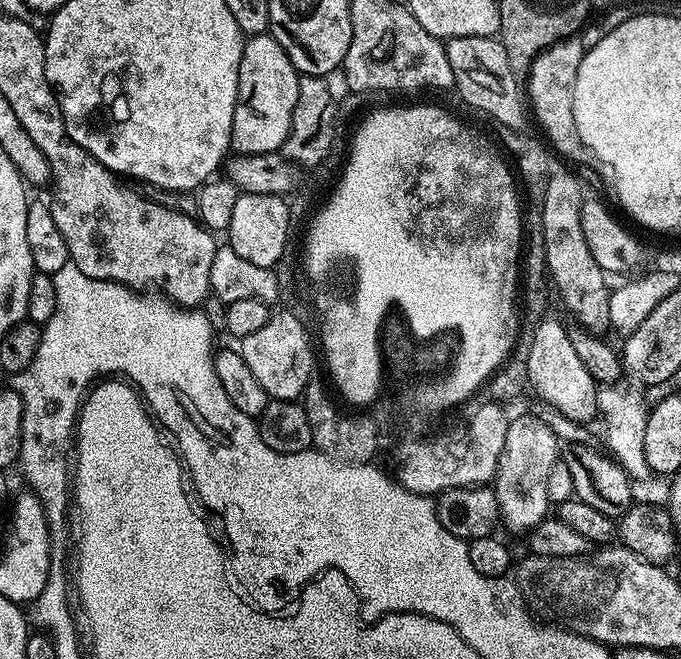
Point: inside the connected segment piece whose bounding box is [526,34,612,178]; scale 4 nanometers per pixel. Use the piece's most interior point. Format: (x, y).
(551, 83)

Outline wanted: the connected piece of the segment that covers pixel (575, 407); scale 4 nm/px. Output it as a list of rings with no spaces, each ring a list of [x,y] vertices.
[[[544,324],[536,333],[535,347],[528,362],[527,383],[536,391],[535,395],[539,399],[550,402],[570,420],[588,422],[591,416],[597,415],[598,381],[590,374],[590,370],[586,370],[586,366],[582,366],[566,330],[561,327]]]

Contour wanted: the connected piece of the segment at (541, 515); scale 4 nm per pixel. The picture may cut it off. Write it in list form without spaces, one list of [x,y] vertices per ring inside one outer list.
[[[529,414],[513,415],[509,419],[506,446],[502,446],[494,481],[503,523],[508,523],[512,528],[531,530],[549,515],[550,501],[546,486],[550,483],[550,472],[561,456],[562,444],[545,422]]]

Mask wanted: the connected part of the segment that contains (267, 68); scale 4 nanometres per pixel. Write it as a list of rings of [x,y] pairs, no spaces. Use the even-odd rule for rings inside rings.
[[[270,34],[249,36],[244,41],[242,62],[238,66],[238,98],[234,106],[234,126],[232,127],[231,151],[236,156],[280,152],[290,134],[294,118],[294,102],[298,102],[298,82],[301,73],[290,62],[286,50]]]

